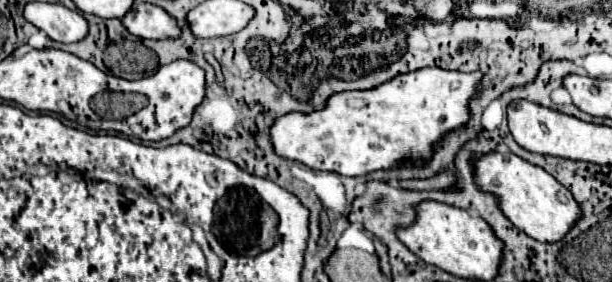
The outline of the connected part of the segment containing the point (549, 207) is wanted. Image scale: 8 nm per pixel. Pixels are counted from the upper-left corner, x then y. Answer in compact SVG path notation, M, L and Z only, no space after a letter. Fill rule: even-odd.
M499 152L481 154L473 158L471 166L473 166L473 180L477 188L487 194L493 194L507 220L511 220L519 230L523 230L527 236L539 242L561 240L581 216L577 202L573 200L567 188L563 188L541 166L529 164L517 154L509 154L509 156L503 156Z

